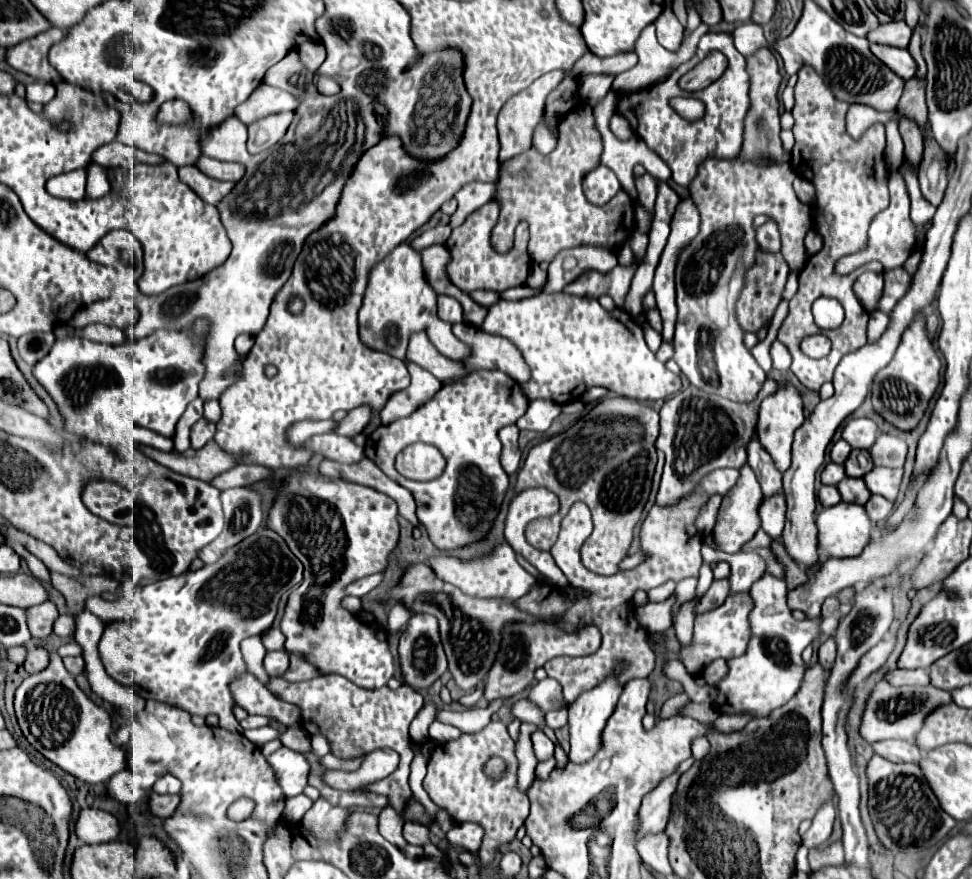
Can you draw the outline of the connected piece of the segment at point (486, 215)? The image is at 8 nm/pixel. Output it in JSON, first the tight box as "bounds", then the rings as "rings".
{"bounds":[446,203,530,293],"rings":[[[486,203],[471,213],[460,227],[456,227],[450,235],[450,239],[446,241],[446,247],[452,253],[452,261],[448,265],[448,275],[466,293],[470,293],[472,289],[510,289],[514,285],[522,285],[522,281],[528,275],[530,257],[526,253],[526,243],[529,241],[529,226],[526,221],[521,221],[515,229],[514,247],[507,253],[497,253],[492,247],[490,237],[492,237],[492,229],[498,221],[498,215],[500,215],[500,205]]]}

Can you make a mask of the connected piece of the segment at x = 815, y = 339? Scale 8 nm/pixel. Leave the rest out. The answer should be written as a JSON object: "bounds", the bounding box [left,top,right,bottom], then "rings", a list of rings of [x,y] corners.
{"bounds":[800,335,830,359],"rings":[[[810,335],[800,343],[800,349],[804,355],[812,359],[822,359],[830,351],[830,341],[824,335]]]}

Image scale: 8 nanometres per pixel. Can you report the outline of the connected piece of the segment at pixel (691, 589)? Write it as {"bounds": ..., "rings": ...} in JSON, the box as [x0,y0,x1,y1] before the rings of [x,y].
{"bounds":[672,578,698,617],"rings":[[[692,578],[682,580],[682,583],[678,583],[676,585],[676,603],[674,603],[674,607],[672,607],[672,617],[676,617],[676,613],[680,611],[680,605],[682,603],[688,603],[695,593],[697,587],[698,580]]]}

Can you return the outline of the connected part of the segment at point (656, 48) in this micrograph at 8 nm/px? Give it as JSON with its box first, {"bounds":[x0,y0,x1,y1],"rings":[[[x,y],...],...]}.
{"bounds":[612,23,708,93],"rings":[[[702,23],[698,29],[694,29],[694,31],[686,37],[686,41],[682,43],[682,47],[680,47],[678,51],[668,51],[668,49],[664,49],[664,47],[660,47],[660,45],[658,45],[654,25],[648,25],[648,27],[644,29],[644,33],[640,33],[640,37],[638,37],[638,41],[636,41],[638,65],[636,65],[634,69],[628,69],[628,71],[624,71],[624,73],[616,75],[616,79],[614,79],[614,83],[612,83],[612,89],[614,89],[614,91],[618,91],[618,93],[642,91],[642,89],[646,89],[646,87],[650,87],[650,85],[658,83],[658,81],[662,81],[662,79],[670,77],[670,73],[672,73],[672,71],[676,71],[682,63],[690,61],[690,59],[696,55],[698,41],[700,41],[700,37],[702,37],[706,31],[708,31],[708,25],[704,25],[704,23]]]}

